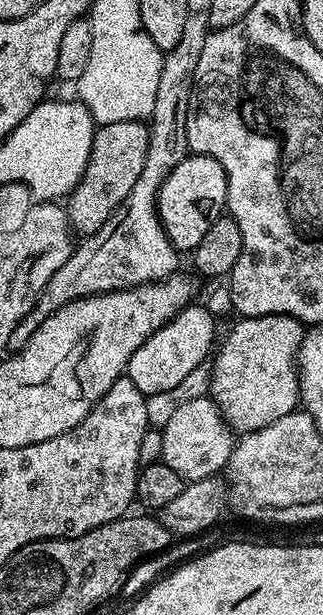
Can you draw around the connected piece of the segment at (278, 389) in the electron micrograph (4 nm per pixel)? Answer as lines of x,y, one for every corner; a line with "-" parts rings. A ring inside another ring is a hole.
288,315
243,317
238,321
214,354
209,398
219,406
232,432
246,433
265,429
300,406
297,360
305,327

